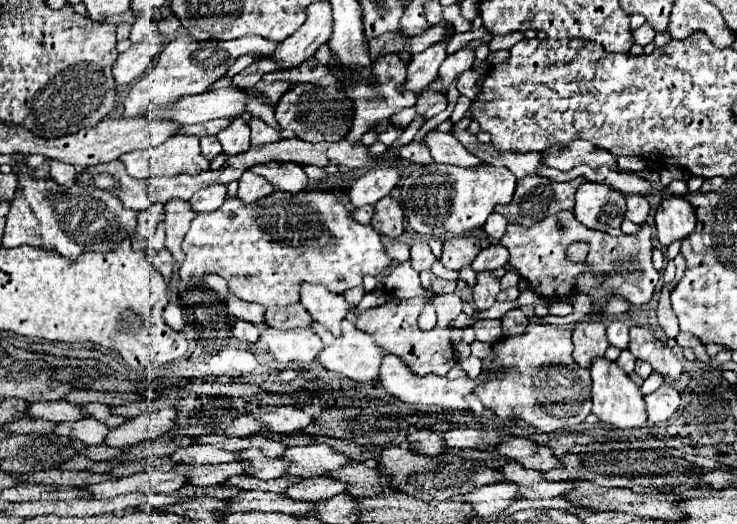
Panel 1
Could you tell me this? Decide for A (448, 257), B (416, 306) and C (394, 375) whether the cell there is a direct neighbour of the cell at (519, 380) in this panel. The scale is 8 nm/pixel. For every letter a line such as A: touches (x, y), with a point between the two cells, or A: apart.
A: apart
B: apart
C: touches (478, 382)

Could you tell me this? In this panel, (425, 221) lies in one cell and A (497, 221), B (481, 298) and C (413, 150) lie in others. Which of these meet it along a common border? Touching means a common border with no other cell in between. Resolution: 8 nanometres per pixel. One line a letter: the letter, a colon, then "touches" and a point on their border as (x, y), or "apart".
A: touches (487, 218)
B: apart
C: touches (426, 164)

